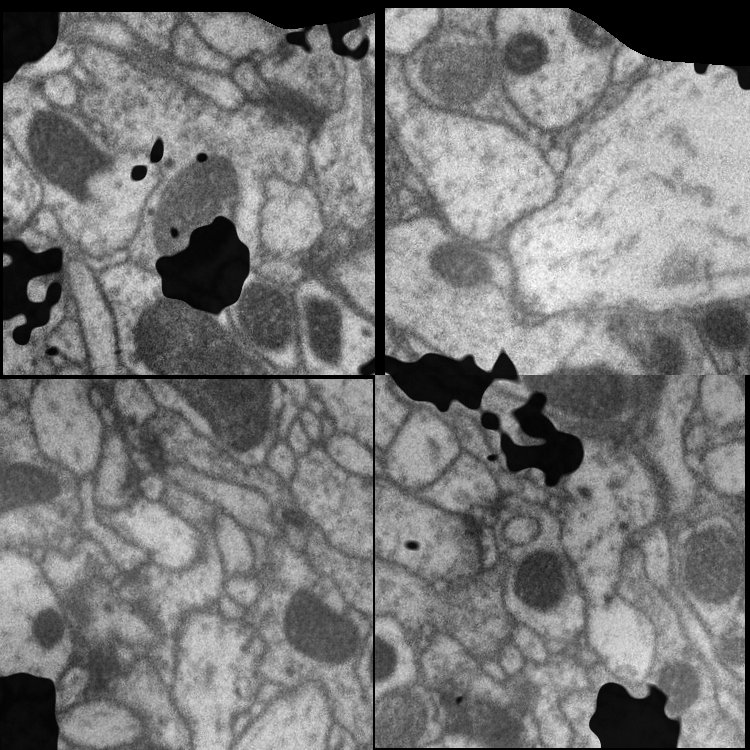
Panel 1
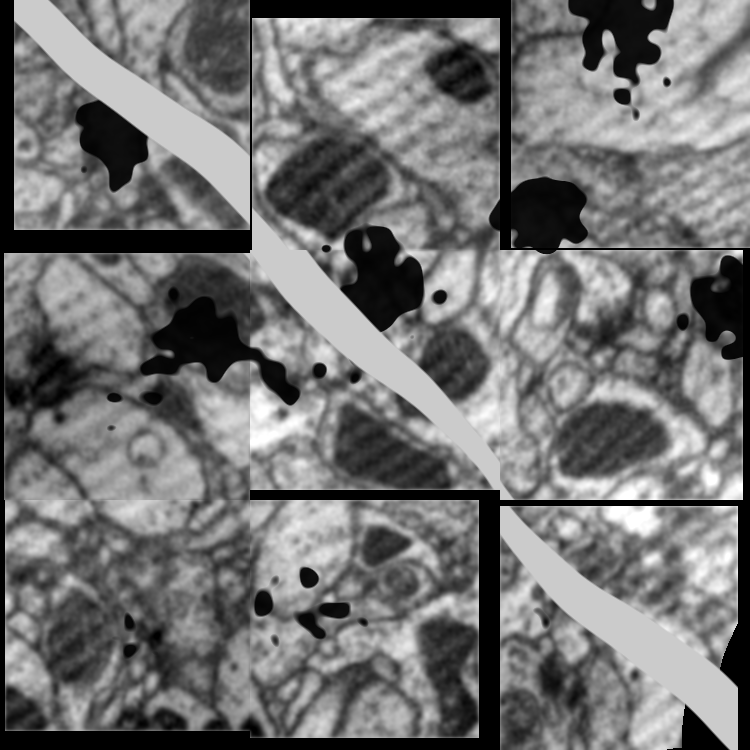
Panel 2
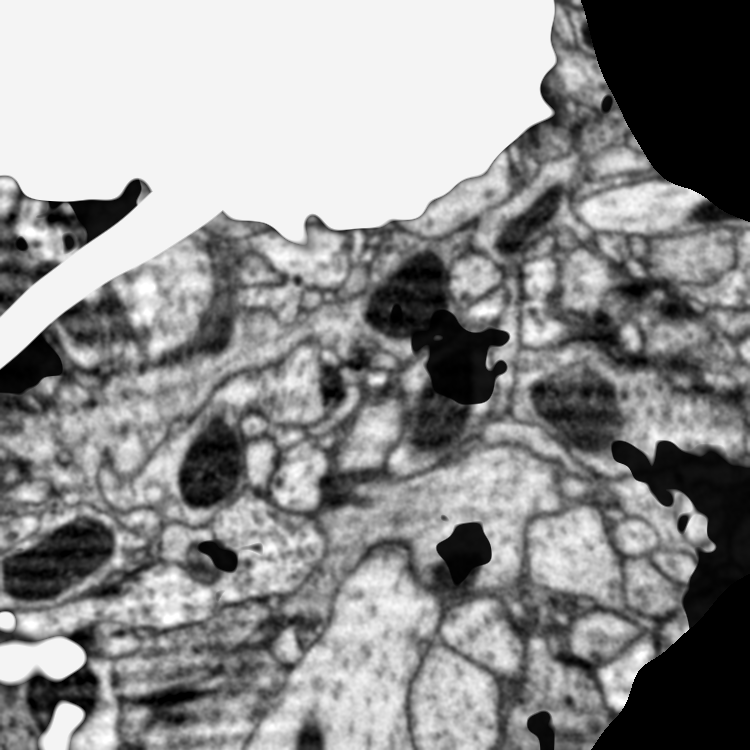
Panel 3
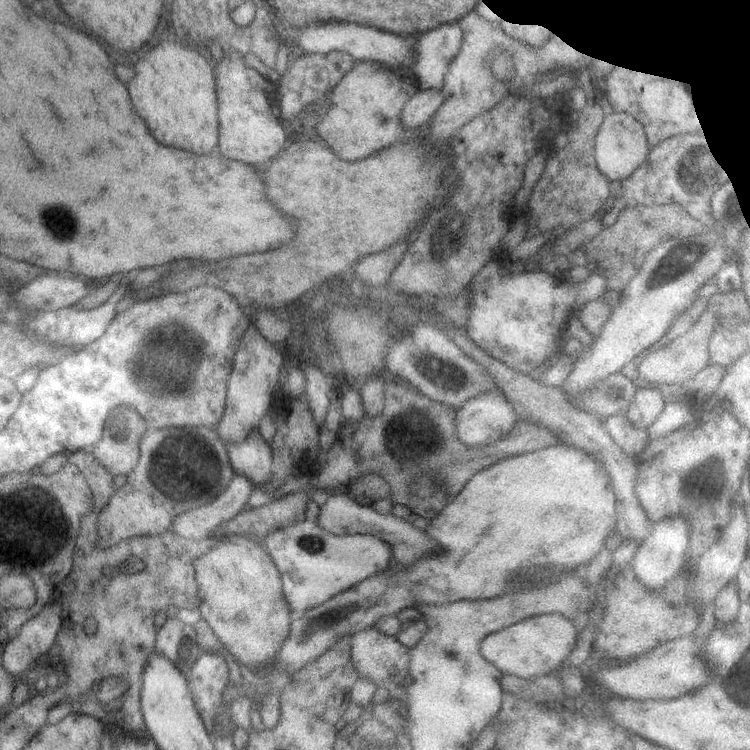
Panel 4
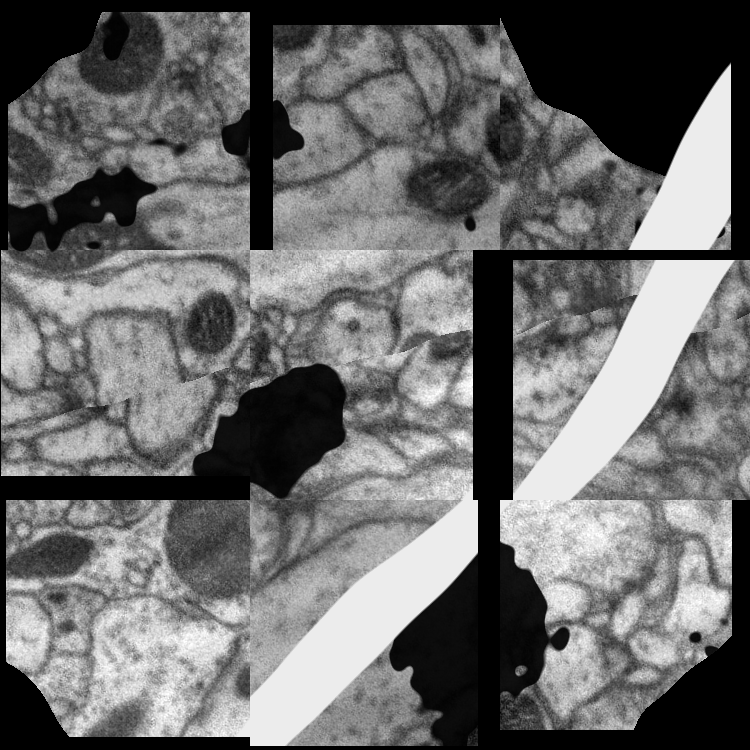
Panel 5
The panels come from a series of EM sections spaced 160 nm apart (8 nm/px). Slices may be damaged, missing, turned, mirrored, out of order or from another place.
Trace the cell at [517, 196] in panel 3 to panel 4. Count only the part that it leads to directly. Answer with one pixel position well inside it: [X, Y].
[610, 397]

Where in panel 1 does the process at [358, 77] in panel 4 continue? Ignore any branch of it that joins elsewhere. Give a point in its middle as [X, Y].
[291, 222]

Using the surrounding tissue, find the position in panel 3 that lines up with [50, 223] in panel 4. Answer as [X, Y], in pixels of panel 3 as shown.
[306, 718]

